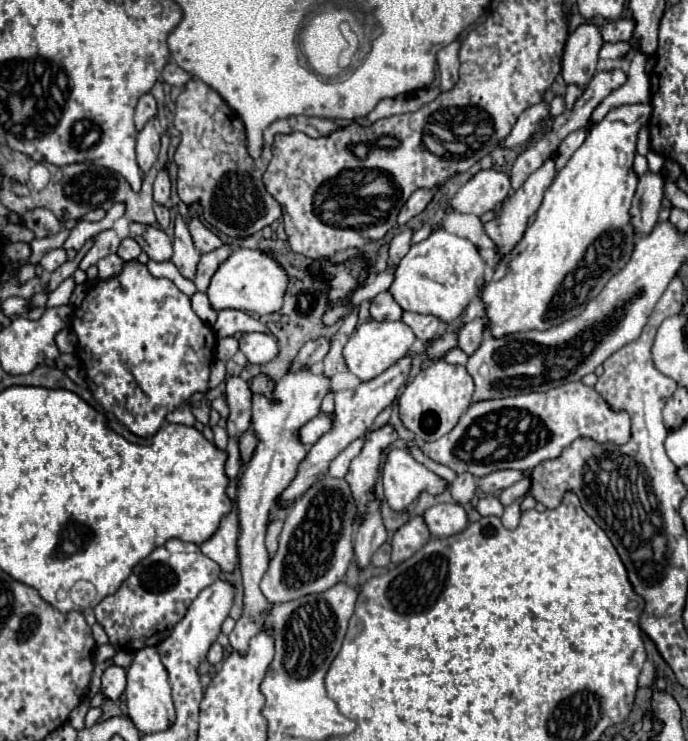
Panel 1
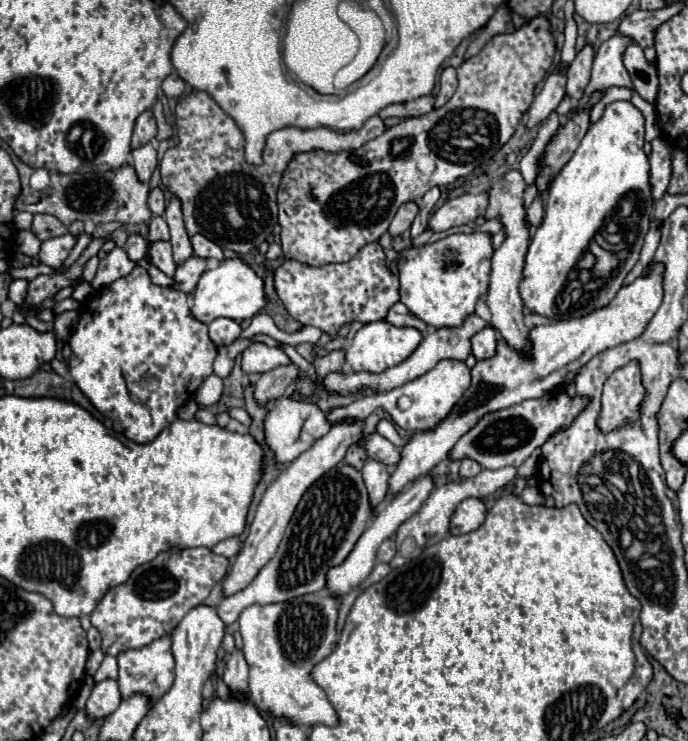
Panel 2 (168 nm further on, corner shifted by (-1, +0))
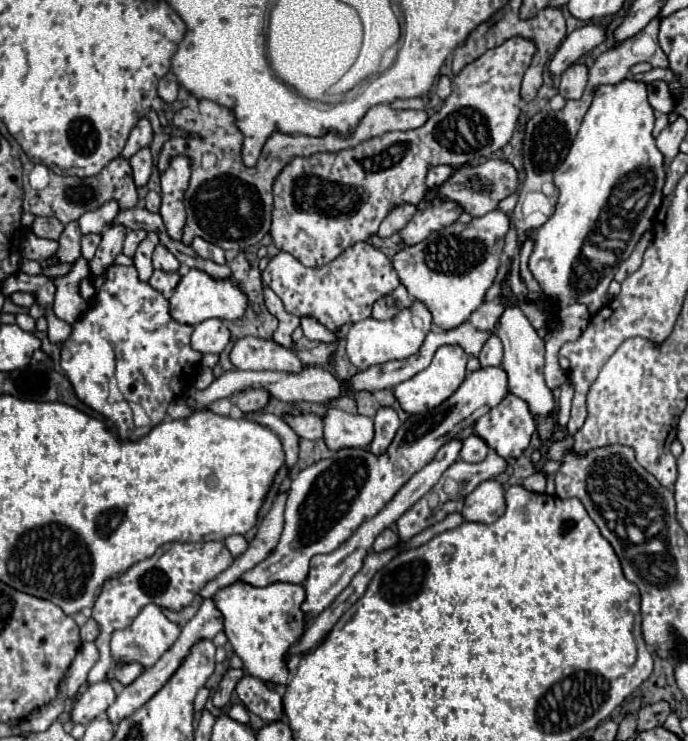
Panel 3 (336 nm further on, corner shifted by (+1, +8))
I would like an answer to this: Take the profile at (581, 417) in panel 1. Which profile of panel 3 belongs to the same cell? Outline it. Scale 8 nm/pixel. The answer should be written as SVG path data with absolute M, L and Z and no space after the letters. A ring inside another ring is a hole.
M508 395L500 405L490 409L474 425L474 435L482 437L486 441L486 445L504 459L518 459L530 445L534 431L536 431L534 415L530 413L530 409L526 409L526 401L522 401L520 397L514 397L514 395Z

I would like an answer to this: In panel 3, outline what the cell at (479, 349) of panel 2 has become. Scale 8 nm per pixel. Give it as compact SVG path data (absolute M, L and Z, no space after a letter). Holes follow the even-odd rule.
M492 333L492 335L488 337L488 341L486 341L486 345L482 347L478 359L480 359L480 365L482 365L482 367L500 365L500 363L502 363L502 343L500 343L500 339L496 337L496 333Z

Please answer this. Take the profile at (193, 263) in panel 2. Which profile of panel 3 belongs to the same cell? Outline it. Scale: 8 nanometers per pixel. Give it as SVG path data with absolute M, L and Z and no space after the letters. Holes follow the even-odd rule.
M154 271L154 275L150 277L150 285L158 291L162 291L166 297L170 297L176 289L180 281L180 271L174 271L174 273L162 273L162 271Z

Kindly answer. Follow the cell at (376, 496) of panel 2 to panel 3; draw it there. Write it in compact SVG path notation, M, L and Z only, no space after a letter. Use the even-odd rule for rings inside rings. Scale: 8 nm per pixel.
M382 407L374 417L376 437L370 443L370 451L372 453L384 453L388 449L390 441L394 439L394 433L398 431L398 427L400 427L400 419L398 419L396 411L390 407Z

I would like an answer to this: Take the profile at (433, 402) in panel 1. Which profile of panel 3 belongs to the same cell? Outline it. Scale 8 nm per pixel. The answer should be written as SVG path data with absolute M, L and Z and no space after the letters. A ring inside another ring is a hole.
M444 345L436 351L432 363L420 371L418 375L414 375L412 379L400 383L394 387L394 397L398 399L400 407L408 413L408 415L416 415L416 413L424 413L428 409L438 407L442 401L446 401L464 381L466 377L466 359L468 355L462 351L462 347L458 345Z

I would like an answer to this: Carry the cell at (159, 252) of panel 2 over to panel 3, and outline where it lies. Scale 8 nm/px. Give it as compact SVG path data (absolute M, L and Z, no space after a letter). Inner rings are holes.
M162 243L156 245L154 255L152 255L152 263L154 263L154 269L162 269L162 271L176 271L180 267L178 259Z

